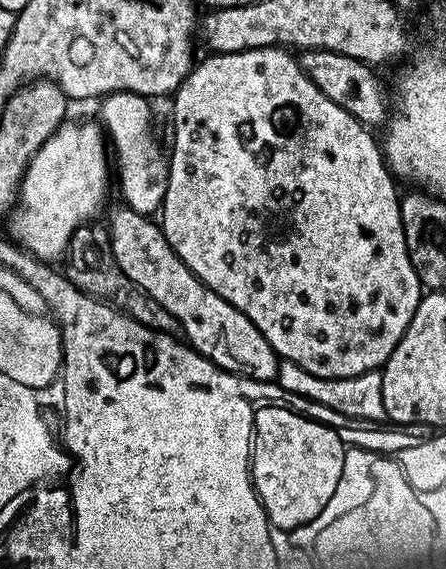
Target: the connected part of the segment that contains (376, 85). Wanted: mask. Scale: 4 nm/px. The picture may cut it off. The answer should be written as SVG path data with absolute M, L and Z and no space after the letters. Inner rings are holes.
M329 49L303 50L298 60L308 78L318 87L318 91L322 91L326 99L334 99L338 107L350 111L354 119L369 127L380 127L387 122L390 116L390 93L389 90L388 93L384 90L383 83L376 78L377 70L373 66Z

